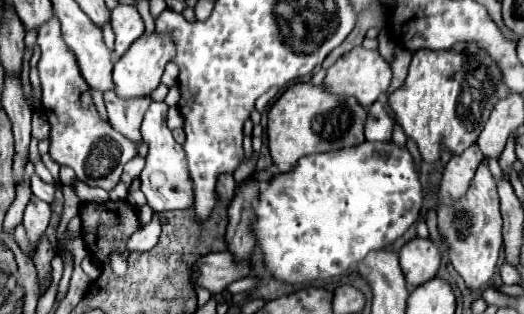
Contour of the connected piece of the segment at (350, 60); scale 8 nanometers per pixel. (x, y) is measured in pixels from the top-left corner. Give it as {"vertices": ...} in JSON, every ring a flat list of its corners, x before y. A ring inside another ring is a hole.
{"vertices":[[363,46,353,48,351,52,343,54,325,74,323,84,325,90,337,94,337,96,353,96,357,98,357,102,367,108,371,106,387,88,391,82,391,66,381,58,381,54,377,50,365,50]]}

